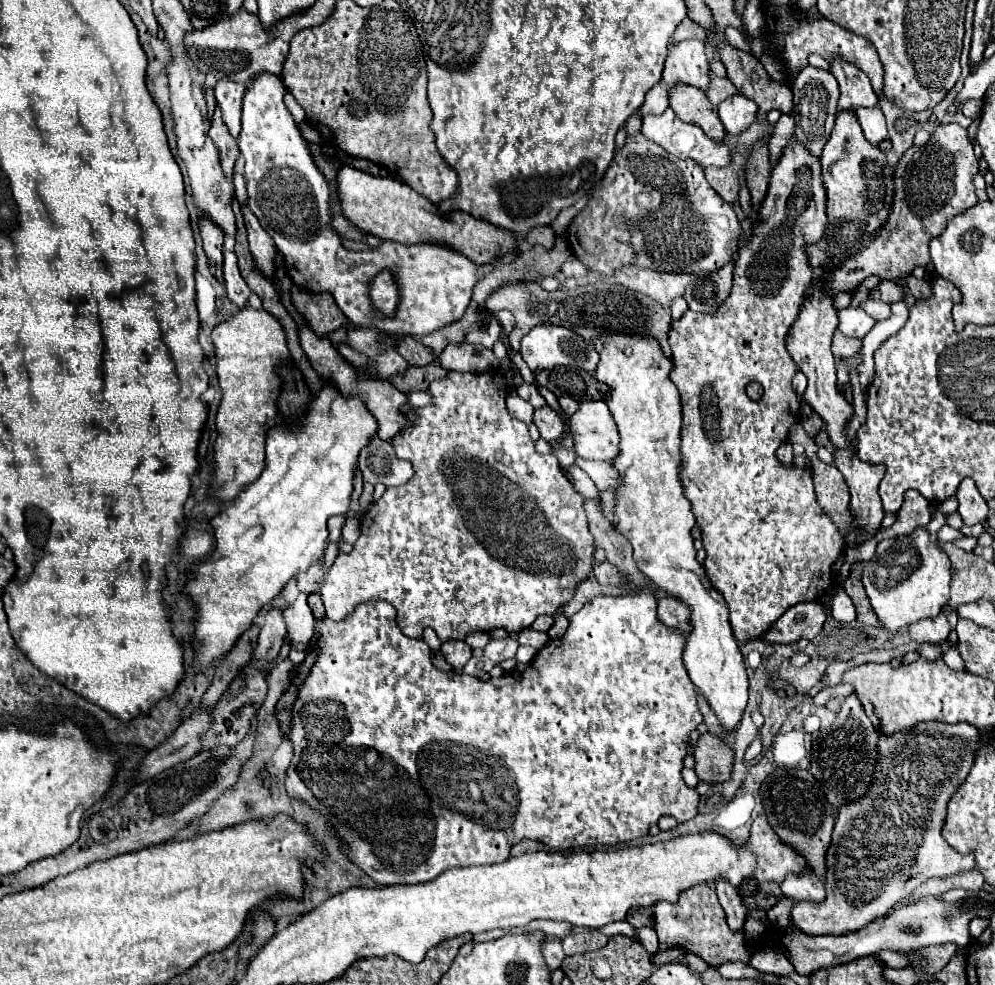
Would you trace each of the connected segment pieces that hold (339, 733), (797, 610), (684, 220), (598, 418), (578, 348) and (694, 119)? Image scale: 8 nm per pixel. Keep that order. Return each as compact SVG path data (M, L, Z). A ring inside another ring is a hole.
M651 584L649 590L639 590L635 594L623 594L623 596L597 596L593 600L589 600L577 614L573 614L569 618L569 628L565 632L563 638L557 638L557 640L549 640L539 652L537 656L533 658L533 662L525 668L525 672L521 674L520 678L512 678L510 673L506 673L499 678L491 678L487 682L481 682L479 678L475 676L467 676L467 674L457 674L453 670L449 672L443 672L443 670L437 670L433 664L431 664L431 656L429 656L429 646L423 642L423 640L417 640L417 638L409 638L401 632L401 628L397 626L397 610L389 604L389 602L361 602L359 606L355 606L353 614L349 614L349 618L341 620L341 622L333 622L329 618L323 618L323 620L315 620L315 632L319 634L315 638L315 646L317 646L317 660L313 662L313 666L309 668L309 674L307 678L303 680L303 684L299 686L299 692L297 692L297 700L293 704L293 724L291 724L291 732L289 732L289 740L293 744L293 758L291 758L291 764L289 764L289 770L287 770L287 780L285 780L285 788L287 788L287 794L289 798L297 798L297 800L303 800L305 804L309 804L311 808L319 810L321 814L327 816L327 822L329 826L335 830L335 834L345 842L343 844L343 852L345 856L355 864L359 866L365 874L369 874L375 884L379 886L391 886L391 884L417 884L417 882L429 882L429 880L435 880L441 872L449 870L449 868L455 868L455 866L477 866L477 864L499 864L499 862L505 862L509 858L509 850L513 844L529 838L529 840L539 840L543 844L547 844L549 848L553 850L571 850L571 848L581 848L581 846L609 846L609 844L617 844L617 842L629 842L633 838L639 838L639 836L647 836L649 834L649 828L651 824L655 824L661 816L673 816L677 818L677 822L687 822L691 820L693 816L699 814L699 800L701 796L697 794L695 788L689 788L683 778L681 778L681 768L683 768L683 758L687 754L687 740L689 740L689 734L703 722L703 716L697 708L697 692L695 692L695 686L683 666L683 648L685 648L685 634L679 632L679 630L671 630L667 628L665 624L657 622L657 588ZM475 782L475 786L481 790L481 798L479 800L473 800L471 794L469 794L469 784Z
M801 602L791 606L769 632L763 634L763 640L777 644L793 644L799 638L815 638L827 620L827 608L817 602Z
M637 132L627 136L623 148L615 152L605 176L591 190L587 206L571 220L567 236L575 258L579 258L591 272L603 276L611 276L617 268L629 264L659 272L697 274L699 270L717 270L733 258L733 250L739 246L741 226L733 208L715 194L705 180L703 168L695 160L673 158L659 144Z
M585 400L579 410L569 416L575 452L587 460L611 462L617 456L619 432L601 400Z
M553 324L533 326L529 330L529 334L525 334L521 340L521 356L529 364L531 370L539 370L539 368L545 370L545 368L553 368L557 364L563 364L563 366L571 366L571 368L583 368L589 374L593 374L595 366L599 362L599 354L589 340L585 340L583 336L575 334L569 328L553 326Z
M677 86L677 90L669 92L669 104L681 120L699 126L713 142L723 142L723 122L715 114L715 108L705 92L693 90L689 86Z

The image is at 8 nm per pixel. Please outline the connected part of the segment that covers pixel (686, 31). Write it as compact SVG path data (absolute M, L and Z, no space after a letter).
M685 18L685 20L677 26L677 30L675 30L672 36L672 44L680 42L680 38L686 38L686 36L693 36L693 38L699 38L699 40L705 42L705 30L701 30L699 26L695 26L695 22L689 20L689 18Z

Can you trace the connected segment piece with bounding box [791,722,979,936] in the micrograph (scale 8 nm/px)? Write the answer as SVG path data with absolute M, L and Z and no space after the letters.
M919 722L917 726L913 728L907 728L907 730L899 730L897 734L879 734L879 742L877 742L877 762L873 766L873 782L869 784L869 790L855 802L845 802L839 810L839 816L837 816L837 822L835 822L835 828L833 828L833 838L831 838L831 846L827 848L827 874L825 874L825 890L827 890L827 896L823 902L797 902L795 908L791 910L791 918L793 918L793 924L809 934L809 936L817 936L817 934L845 934L845 932L853 932L853 930L859 930L861 926L867 926L873 918L881 918L881 914L887 914L899 900L907 898L917 886L921 886L925 880L929 878L943 878L943 876L949 876L949 874L957 874L957 872L965 872L965 870L971 870L975 866L975 856L969 852L969 854L961 854L957 850L953 850L953 846L947 844L947 840L943 838L941 830L943 830L943 824L945 824L945 816L947 816L947 804L953 796L953 792L961 786L961 782L967 778L971 766L973 766L973 760L977 756L977 746L979 746L979 734L977 734L977 728L973 724L967 724L967 722L957 722L957 724L945 724L945 722Z

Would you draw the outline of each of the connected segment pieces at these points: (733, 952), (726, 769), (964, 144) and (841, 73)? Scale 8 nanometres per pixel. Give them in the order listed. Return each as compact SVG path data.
M707 882L683 890L677 902L655 902L653 912L655 912L655 932L659 936L659 950L667 950L673 944L681 944L685 950L701 956L709 966L721 966L731 960L749 962L753 952L757 950L757 946L745 938L743 930L741 932L729 930L725 912L717 900L717 892Z
M703 734L695 746L695 772L699 780L727 782L733 772L733 750L719 736Z
M957 122L939 124L931 132L927 146L913 150L913 156L903 154L895 168L895 198L885 228L879 230L869 246L859 250L831 274L825 288L833 294L839 290L853 292L867 276L897 280L909 276L915 266L927 266L929 242L945 230L953 216L963 214L977 204L973 176L979 172L979 164L965 128Z
M833 60L831 72L837 78L839 92L841 92L841 96L837 100L837 112L849 110L849 108L859 108L859 106L867 106L867 108L877 106L879 98L873 92L869 78L865 78L865 74L861 74L861 70L857 70L855 66L849 66L847 62Z

